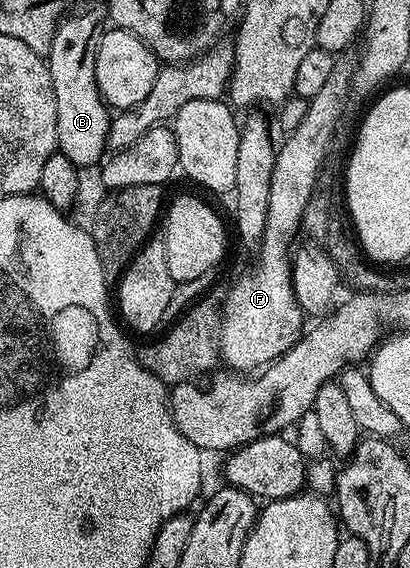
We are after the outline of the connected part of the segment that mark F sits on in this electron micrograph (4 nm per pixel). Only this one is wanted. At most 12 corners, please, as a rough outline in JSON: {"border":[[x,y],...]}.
{"border":[[358,56],[334,58],[277,147],[257,264],[223,299],[226,368],[268,367],[303,334],[293,238]]}

